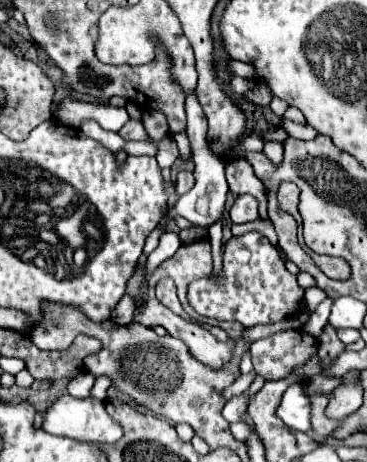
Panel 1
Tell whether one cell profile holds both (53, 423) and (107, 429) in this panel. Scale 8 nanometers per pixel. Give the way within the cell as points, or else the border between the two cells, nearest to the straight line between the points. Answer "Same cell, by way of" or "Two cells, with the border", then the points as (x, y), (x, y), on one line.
Same cell, by way of (91, 425)

